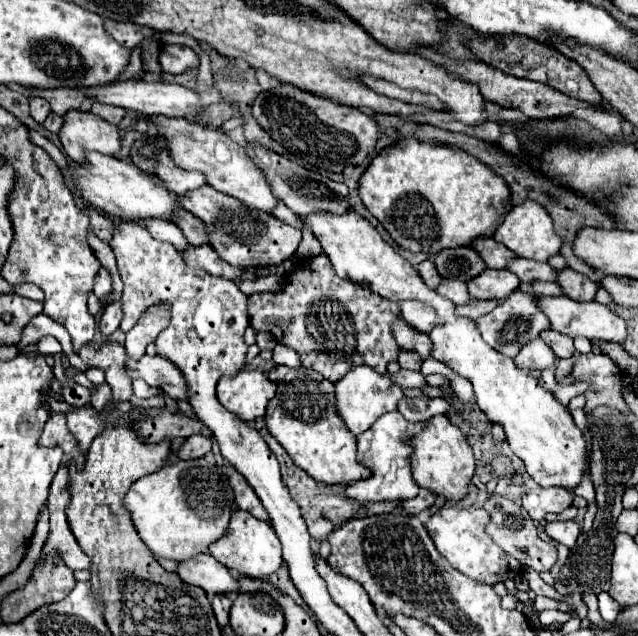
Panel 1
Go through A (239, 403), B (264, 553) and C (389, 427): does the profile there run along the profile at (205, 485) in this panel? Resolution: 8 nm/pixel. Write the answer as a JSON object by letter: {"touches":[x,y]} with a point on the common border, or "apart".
{"A":"apart","B":{"touches":[223,533]},"C":"apart"}

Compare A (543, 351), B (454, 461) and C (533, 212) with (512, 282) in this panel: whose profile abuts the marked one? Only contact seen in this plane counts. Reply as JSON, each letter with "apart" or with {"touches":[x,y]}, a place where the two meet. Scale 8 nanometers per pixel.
{"A":"apart","B":"apart","C":"apart"}

